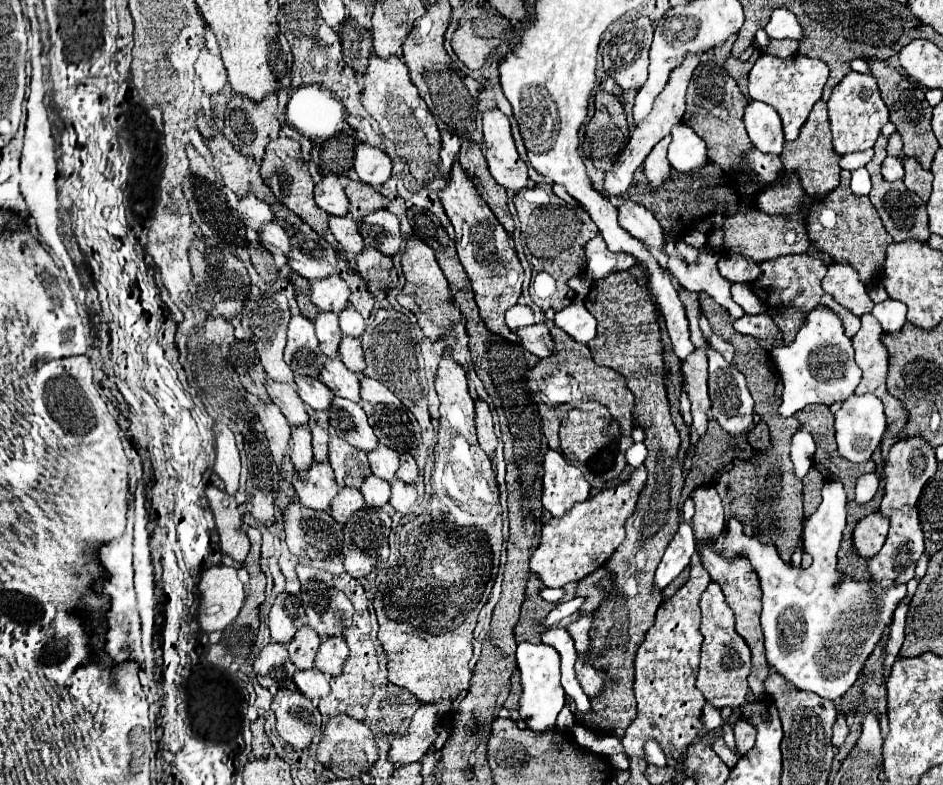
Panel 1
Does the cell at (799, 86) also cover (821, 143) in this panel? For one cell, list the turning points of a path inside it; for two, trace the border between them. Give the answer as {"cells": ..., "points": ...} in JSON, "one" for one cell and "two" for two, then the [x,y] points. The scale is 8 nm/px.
{"cells":"two","points":[[786,142],[794,141],[799,136],[801,127],[803,127],[807,117],[809,117],[809,113],[813,110],[813,105],[821,100]]}

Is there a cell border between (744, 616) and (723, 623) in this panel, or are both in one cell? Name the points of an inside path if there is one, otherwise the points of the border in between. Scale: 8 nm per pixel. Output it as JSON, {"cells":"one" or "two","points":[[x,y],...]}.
{"cells":"two","points":[[712,582],[718,583],[721,586],[725,601],[734,613],[735,631],[745,639],[751,650],[752,671],[748,678],[751,697]]}

